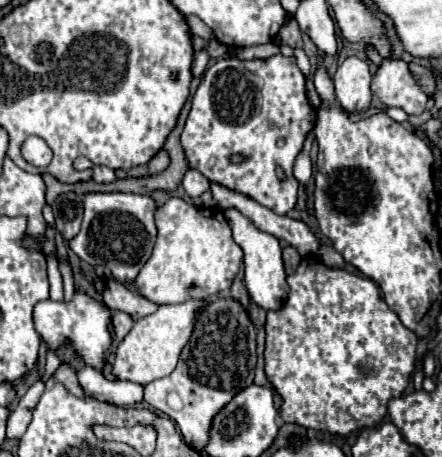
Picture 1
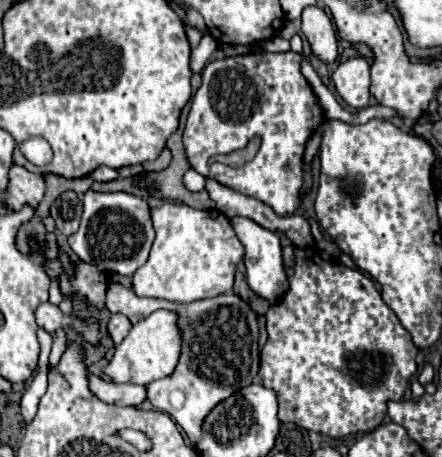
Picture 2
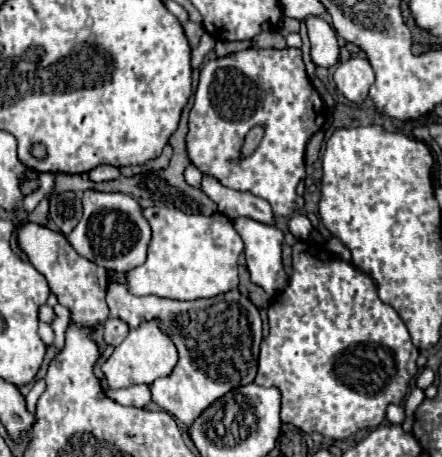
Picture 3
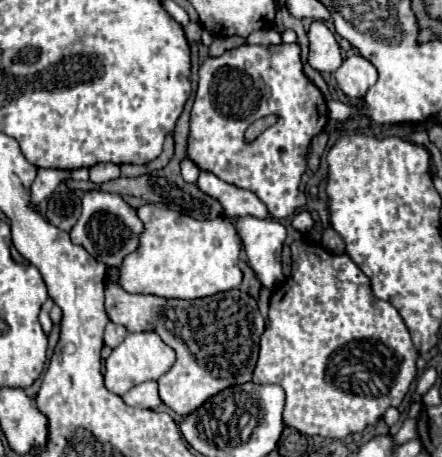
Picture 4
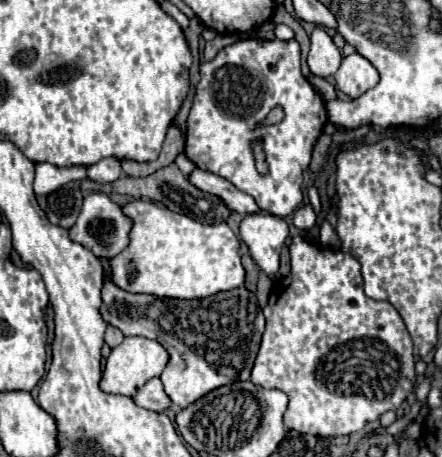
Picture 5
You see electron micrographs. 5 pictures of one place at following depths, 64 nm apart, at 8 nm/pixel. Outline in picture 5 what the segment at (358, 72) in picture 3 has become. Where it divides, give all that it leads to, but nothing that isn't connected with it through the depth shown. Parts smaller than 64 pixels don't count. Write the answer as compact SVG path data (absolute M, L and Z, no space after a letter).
M350 54L342 58L336 72L336 88L350 98L360 98L364 92L378 84L378 70L360 54Z

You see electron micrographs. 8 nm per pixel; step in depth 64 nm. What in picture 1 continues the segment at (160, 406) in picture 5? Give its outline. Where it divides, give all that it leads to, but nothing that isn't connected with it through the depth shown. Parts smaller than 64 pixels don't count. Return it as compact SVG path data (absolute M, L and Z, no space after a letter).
M94 368L78 370L78 378L84 392L100 402L108 402L116 406L134 406L142 402L144 396L144 388L140 384L124 382L124 380L106 380Z

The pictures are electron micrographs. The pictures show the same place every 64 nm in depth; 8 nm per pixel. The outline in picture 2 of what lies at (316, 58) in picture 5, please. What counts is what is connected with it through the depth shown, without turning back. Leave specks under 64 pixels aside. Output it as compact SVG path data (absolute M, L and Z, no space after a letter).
M310 6L302 12L302 32L318 60L330 64L338 58L338 38L334 26L320 6Z

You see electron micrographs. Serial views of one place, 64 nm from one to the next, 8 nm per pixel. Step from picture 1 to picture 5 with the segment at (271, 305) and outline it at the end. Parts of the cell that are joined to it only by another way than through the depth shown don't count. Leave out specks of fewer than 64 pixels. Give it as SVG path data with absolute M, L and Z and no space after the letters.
M256 212L240 222L240 236L246 242L254 262L274 280L280 250L288 238L288 224L280 216Z

